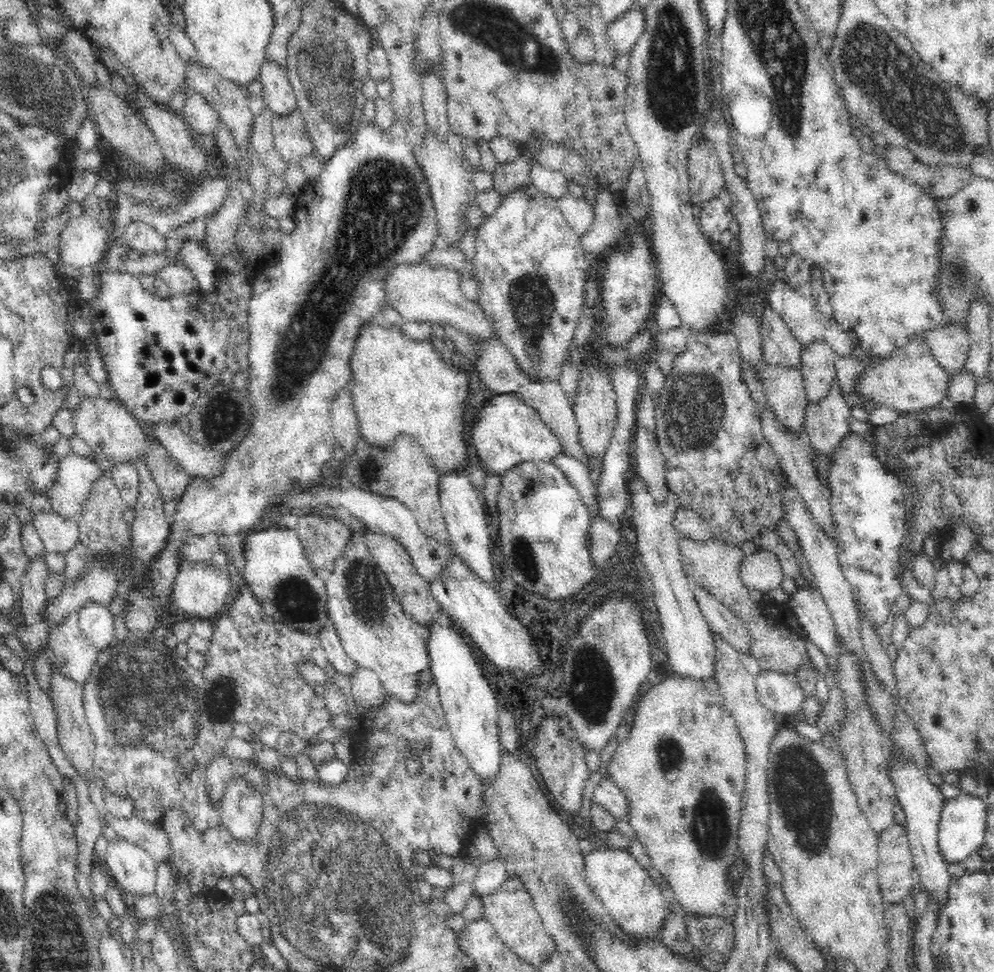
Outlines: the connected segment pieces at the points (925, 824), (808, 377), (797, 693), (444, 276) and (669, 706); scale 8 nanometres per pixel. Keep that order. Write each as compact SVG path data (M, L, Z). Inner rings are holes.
M896 756L893 778L895 778L895 784L897 785L897 801L906 814L908 840L915 856L914 866L920 876L920 884L926 889L928 896L933 894L935 898L939 898L940 904L937 905L937 908L940 908L948 900L947 891L951 882L951 875L948 873L949 864L944 859L944 855L940 851L940 843L938 843L945 798L942 796L940 788L929 781L926 772L920 771L920 768L916 768L916 765L900 763Z
M812 342L802 351L802 375L809 403L820 402L836 377L837 352L826 342Z
M760 671L755 676L755 689L764 708L779 719L785 714L800 715L801 704L806 700L801 684L792 674Z
M401 265L387 279L389 306L396 308L404 321L416 321L447 325L470 336L482 344L493 341L501 343L499 328L488 318L486 312L475 301L470 301L460 287L461 275L450 268L438 266Z
M672 674L655 681L652 687L645 690L645 694L639 697L635 708L635 718L632 721L632 726L630 726L630 731L625 732L620 737L621 742L616 747L604 776L610 777L630 801L628 822L634 829L639 842L646 847L652 865L660 871L664 881L672 889L671 899L676 900L685 912L692 916L718 915L726 920L732 920L736 912L736 896L732 895L732 890L728 887L725 872L739 850L737 844L739 842L739 827L743 808L742 796L745 794L747 776L747 755L744 738L738 731L735 719L730 716L729 710L725 707L721 688L716 680L694 680L693 678L684 678Z

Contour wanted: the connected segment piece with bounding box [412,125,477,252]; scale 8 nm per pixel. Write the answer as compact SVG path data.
M430 125L426 126L425 133L421 136L421 143L412 146L412 149L421 166L422 174L430 185L430 195L432 195L432 202L436 208L436 215L438 215L438 236L434 240L432 252L434 250L448 252L450 244L459 242L466 232L462 228L464 224L461 222L459 212L463 204L476 197L476 189L471 183L470 172L462 166L461 161L450 150L450 144L446 141L446 137L438 137Z

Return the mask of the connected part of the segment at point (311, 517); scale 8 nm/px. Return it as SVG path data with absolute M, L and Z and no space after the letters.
M308 511L306 516L300 516L297 533L302 539L306 555L312 561L312 565L324 575L334 570L338 559L346 555L346 548L349 546L350 540L355 536L357 528L360 528L359 524L346 526L346 524L336 521L332 517L323 518Z

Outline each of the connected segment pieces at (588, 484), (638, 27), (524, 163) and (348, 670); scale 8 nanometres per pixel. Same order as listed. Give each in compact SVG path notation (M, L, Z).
M558 454L558 458L554 458L554 464L564 471L570 484L579 492L582 502L585 502L589 508L590 516L593 519L598 519L602 514L598 489L590 479L589 468L586 463L566 454Z
M634 7L628 10L620 20L608 23L608 37L616 47L616 54L628 54L636 46L646 30L646 9Z
M520 155L516 160L497 165L494 173L500 180L496 180L494 184L495 191L503 198L510 192L516 192L520 188L530 186L532 184L532 165L533 160L529 156Z
M331 624L318 634L317 639L327 654L328 665L334 667L338 675L347 674L351 677L358 670L358 663L348 656Z

